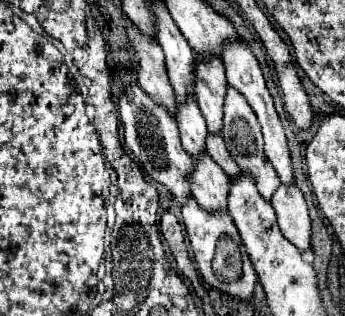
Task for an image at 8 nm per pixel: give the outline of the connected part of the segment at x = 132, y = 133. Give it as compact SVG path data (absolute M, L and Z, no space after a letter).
M131 83L123 87L123 91L117 97L121 121L125 127L125 145L131 151L131 155L143 165L145 173L157 181L163 183L175 197L177 205L181 205L189 197L189 183L181 179L185 171L189 171L189 163L193 161L189 153L181 147L179 135L177 135L177 123L173 123L173 117L161 103L157 103L149 93L145 93L137 83Z

